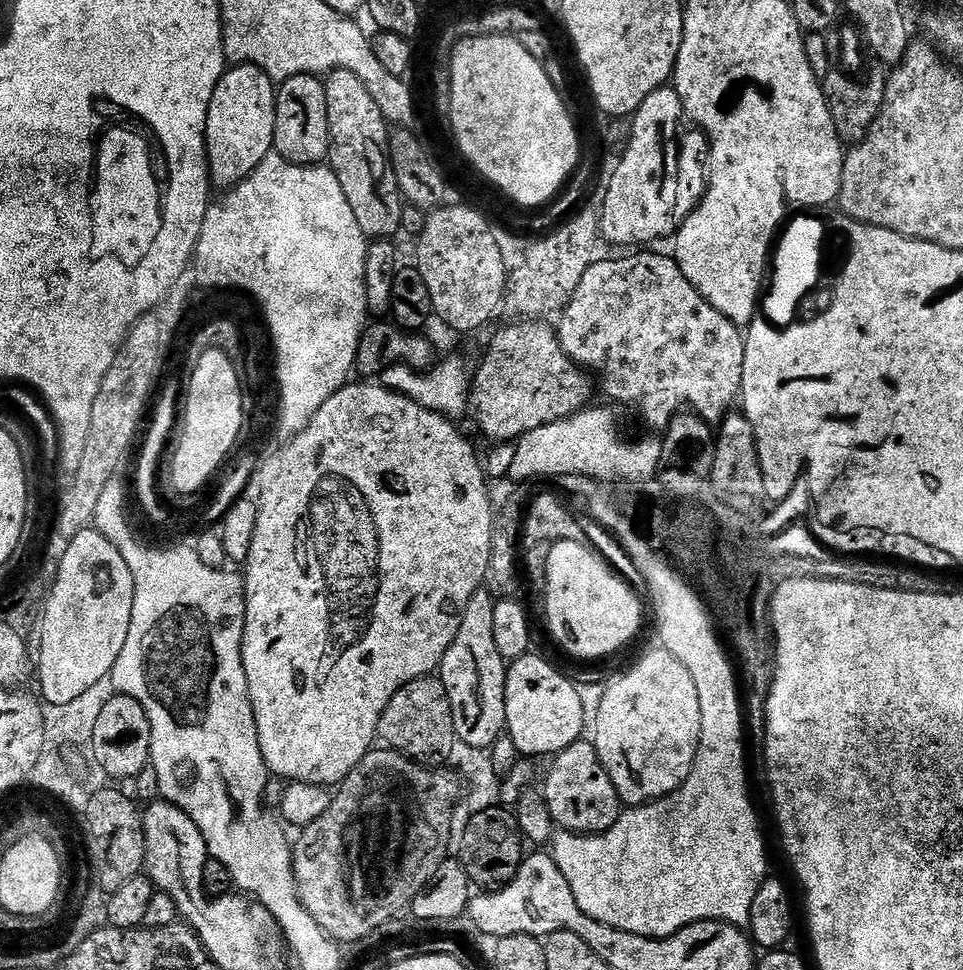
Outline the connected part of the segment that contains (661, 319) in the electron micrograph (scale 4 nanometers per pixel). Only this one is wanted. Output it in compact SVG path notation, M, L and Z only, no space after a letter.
M640 250L637 251L640 252L637 256L624 256L621 260L601 258L590 266L590 270L586 270L586 274L582 274L582 282L578 282L574 294L559 313L560 324L555 325L560 348L581 368L594 376L596 372L595 379L598 381L599 391L601 388L609 396L609 401L617 400L620 404L629 404L630 407L637 408L641 418L652 428L657 430L667 428L668 423L685 410L691 410L695 415L701 416L709 426L719 425L720 421L729 415L731 408L728 407L732 403L735 405L740 395L745 333L740 326L730 322L730 318L726 318L725 314L718 314L718 310L714 310L714 306L710 306L710 302L706 302L706 298L702 298L702 294L698 294L694 286L690 286L690 282L682 274L682 270L671 255L663 256L660 252L648 251L652 250Z

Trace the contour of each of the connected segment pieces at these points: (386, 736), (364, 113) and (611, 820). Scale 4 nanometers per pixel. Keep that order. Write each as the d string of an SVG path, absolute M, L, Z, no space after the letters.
M436 676L412 680L387 704L377 735L383 743L421 762L444 762L457 742L445 684Z
M336 68L327 73L324 90L330 126L327 163L341 183L346 202L350 203L364 236L374 240L393 237L400 229L404 204L395 174L390 171L389 153L384 150L390 124L366 92L366 86L350 70Z
M591 739L576 740L557 752L551 762L542 793L553 823L579 834L605 832L614 826L622 813L620 795L614 790L614 782L610 782L610 774L606 774Z

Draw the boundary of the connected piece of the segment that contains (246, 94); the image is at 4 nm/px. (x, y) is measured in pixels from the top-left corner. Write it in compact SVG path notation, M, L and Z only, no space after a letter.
M253 64L229 67L210 98L204 143L208 145L208 175L220 190L241 184L273 151L277 85Z

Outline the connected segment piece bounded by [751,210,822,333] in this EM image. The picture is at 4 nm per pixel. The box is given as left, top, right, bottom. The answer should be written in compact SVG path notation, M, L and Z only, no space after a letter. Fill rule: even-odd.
M814 210L801 211L788 226L788 244L777 243L774 248L774 267L770 272L770 284L772 280L772 289L767 289L766 295L762 300L762 314L757 314L752 319L751 324L764 324L768 332L772 332L772 324L769 318L782 318L782 330L786 333L786 324L790 310L794 306L794 298L802 296L804 290L812 290L812 282L816 278L816 264L818 264L818 248L820 248L820 236L822 228L818 222L814 222ZM776 264L776 269L775 268ZM774 302L782 302L784 306L772 306ZM786 312L786 314L784 314Z

